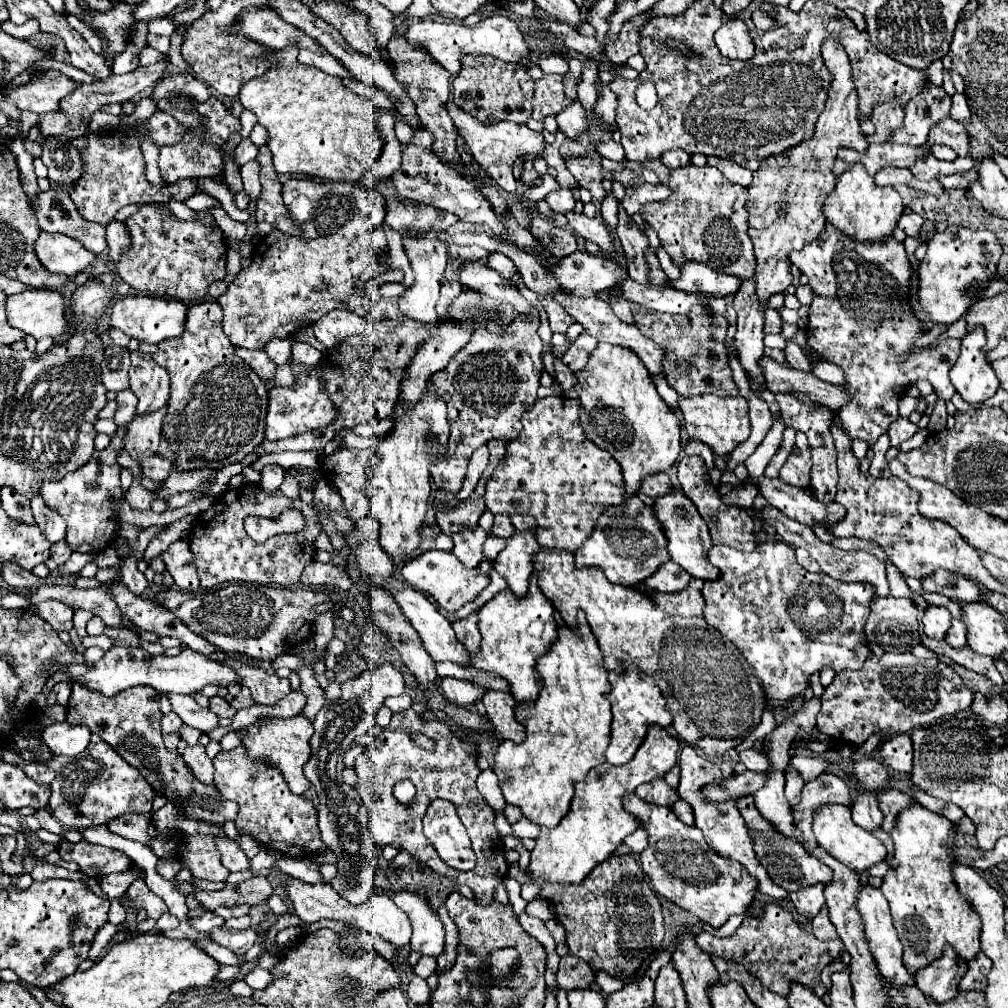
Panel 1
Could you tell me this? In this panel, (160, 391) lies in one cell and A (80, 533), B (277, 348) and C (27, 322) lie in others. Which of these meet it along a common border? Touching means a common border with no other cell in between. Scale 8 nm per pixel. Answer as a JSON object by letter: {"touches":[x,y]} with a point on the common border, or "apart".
{"A":{"touches":[135,397]},"B":"apart","C":"apart"}

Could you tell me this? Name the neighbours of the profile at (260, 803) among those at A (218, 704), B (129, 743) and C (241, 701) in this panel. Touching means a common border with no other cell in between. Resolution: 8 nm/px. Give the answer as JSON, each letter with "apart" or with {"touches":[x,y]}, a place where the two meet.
{"A":"apart","B":{"touches":[227,799]},"C":"apart"}

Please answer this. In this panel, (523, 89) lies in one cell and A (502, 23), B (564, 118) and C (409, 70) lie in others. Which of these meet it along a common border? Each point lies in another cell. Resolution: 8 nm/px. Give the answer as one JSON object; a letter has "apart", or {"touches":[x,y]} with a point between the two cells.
{"A":{"touches":[489,55]},"B":"apart","C":{"touches":[450,88]}}

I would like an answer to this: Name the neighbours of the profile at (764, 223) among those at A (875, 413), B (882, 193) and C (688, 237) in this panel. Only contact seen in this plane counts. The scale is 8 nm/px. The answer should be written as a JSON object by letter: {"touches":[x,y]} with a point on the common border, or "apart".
{"A":{"touches":[807,244]},"B":{"touches":[826,201]},"C":{"touches":[748,233]}}

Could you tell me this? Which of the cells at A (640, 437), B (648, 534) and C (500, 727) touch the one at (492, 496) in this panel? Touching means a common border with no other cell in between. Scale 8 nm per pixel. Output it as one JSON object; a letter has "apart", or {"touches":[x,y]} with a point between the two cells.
{"A":{"touches":[598,445]},"B":{"touches":[596,522]},"C":"apart"}

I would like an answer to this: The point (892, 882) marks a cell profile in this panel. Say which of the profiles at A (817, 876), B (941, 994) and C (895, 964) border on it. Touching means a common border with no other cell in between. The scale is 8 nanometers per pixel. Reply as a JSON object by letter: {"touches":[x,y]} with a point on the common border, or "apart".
{"A":"apart","B":{"touches":[942,955]},"C":{"touches":[895,931]}}

